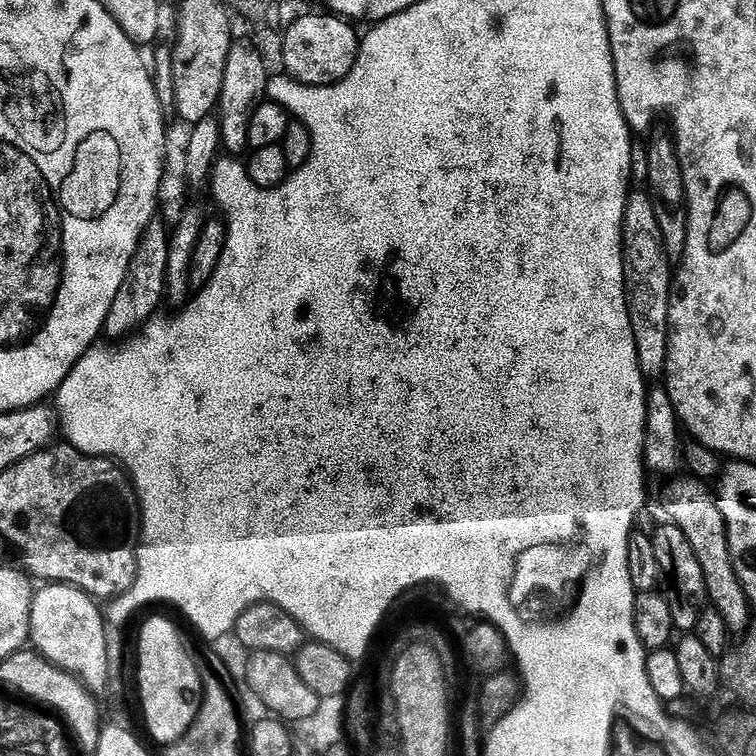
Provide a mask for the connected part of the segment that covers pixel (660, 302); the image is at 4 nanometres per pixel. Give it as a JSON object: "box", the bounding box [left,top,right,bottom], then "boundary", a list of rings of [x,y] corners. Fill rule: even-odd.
{"box":[624,191,674,382],"boundary":[[[633,191],[624,215],[624,297],[630,314],[630,326],[634,330],[638,366],[648,382],[659,381],[664,374],[673,287],[674,268],[662,250],[662,229],[658,227],[652,200],[647,191]]]}

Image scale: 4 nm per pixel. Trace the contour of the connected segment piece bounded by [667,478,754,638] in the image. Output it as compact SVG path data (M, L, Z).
M695 478L673 479L668 488L668 516L671 523L686 534L694 555L698 558L698 566L702 566L702 574L706 577L706 594L708 604L716 609L725 622L729 637L739 638L744 635L749 624L753 623L753 605L748 603L746 594L734 574L734 566L730 562L730 546L726 538L726 522L722 518L722 510L718 506L716 496L707 483Z

